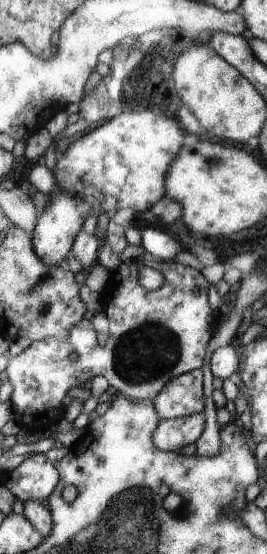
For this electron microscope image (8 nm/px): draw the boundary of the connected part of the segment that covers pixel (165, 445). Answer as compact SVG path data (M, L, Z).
M204 412L172 419L161 418L153 434L155 447L162 451L179 452L184 446L198 441L203 436L205 428Z

